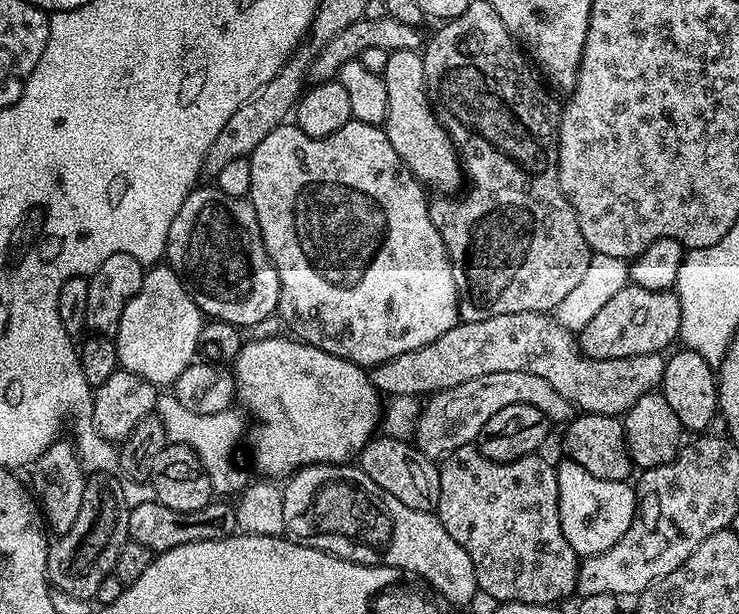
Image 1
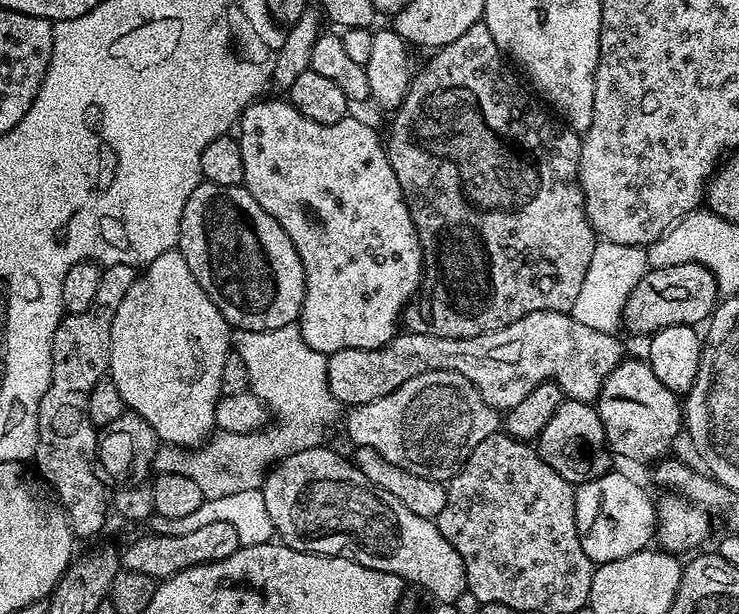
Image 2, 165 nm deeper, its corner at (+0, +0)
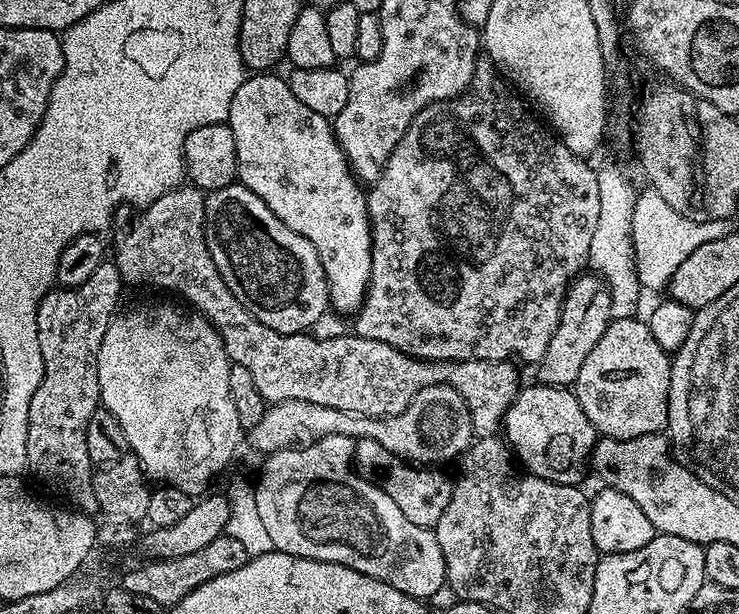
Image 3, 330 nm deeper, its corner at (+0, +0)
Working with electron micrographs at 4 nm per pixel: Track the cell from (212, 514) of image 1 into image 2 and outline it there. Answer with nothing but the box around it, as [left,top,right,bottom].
[119,522,241,582]

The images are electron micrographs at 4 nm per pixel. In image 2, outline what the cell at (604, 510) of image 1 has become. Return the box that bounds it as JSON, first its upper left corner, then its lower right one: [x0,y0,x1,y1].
[576,470,656,565]

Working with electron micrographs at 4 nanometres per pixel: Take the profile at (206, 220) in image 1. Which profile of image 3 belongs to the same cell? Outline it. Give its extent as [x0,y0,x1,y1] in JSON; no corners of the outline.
[204,182,329,336]

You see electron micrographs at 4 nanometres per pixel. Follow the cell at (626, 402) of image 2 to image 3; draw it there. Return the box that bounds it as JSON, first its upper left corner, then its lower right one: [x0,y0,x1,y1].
[574,315,672,440]

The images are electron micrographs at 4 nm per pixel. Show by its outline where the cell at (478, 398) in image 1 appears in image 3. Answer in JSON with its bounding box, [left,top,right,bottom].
[247,384,474,466]

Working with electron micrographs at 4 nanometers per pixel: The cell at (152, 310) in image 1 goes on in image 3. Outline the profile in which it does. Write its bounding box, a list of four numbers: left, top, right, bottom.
[98,304,246,498]

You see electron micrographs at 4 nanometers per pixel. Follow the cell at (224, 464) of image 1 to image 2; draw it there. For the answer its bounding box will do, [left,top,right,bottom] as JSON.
[152,323,344,500]

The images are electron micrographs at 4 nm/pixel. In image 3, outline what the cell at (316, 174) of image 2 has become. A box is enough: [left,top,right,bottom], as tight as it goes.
[226,74,372,314]

